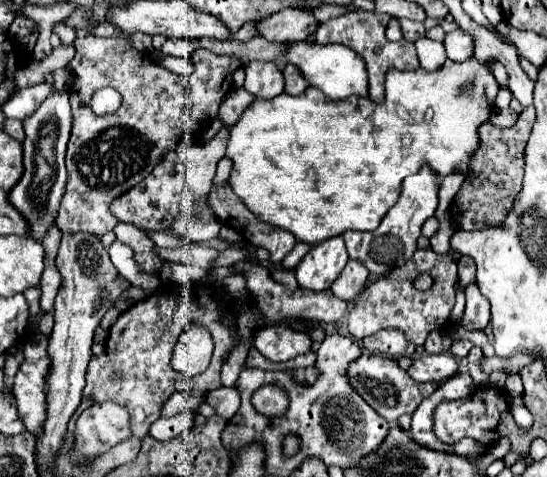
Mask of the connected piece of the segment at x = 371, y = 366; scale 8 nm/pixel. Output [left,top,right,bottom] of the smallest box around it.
[347,353,439,423]

